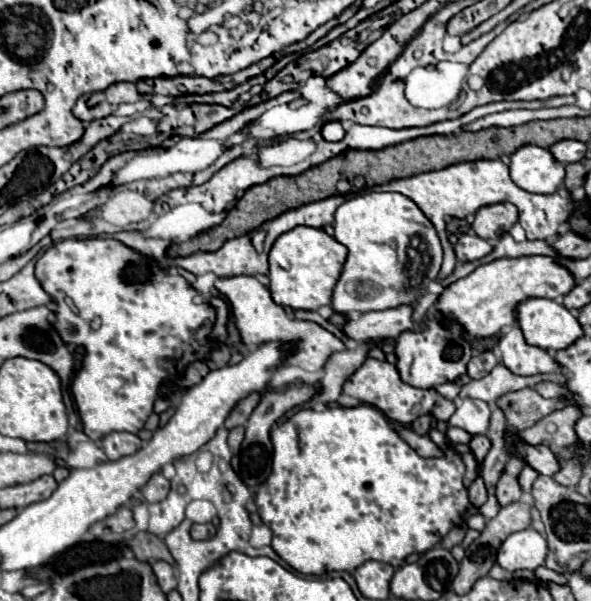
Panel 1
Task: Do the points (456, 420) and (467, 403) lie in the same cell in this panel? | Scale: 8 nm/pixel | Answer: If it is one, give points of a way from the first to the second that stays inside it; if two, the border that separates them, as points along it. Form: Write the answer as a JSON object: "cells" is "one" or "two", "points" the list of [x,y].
{"cells":"one","points":[[463,412]]}

